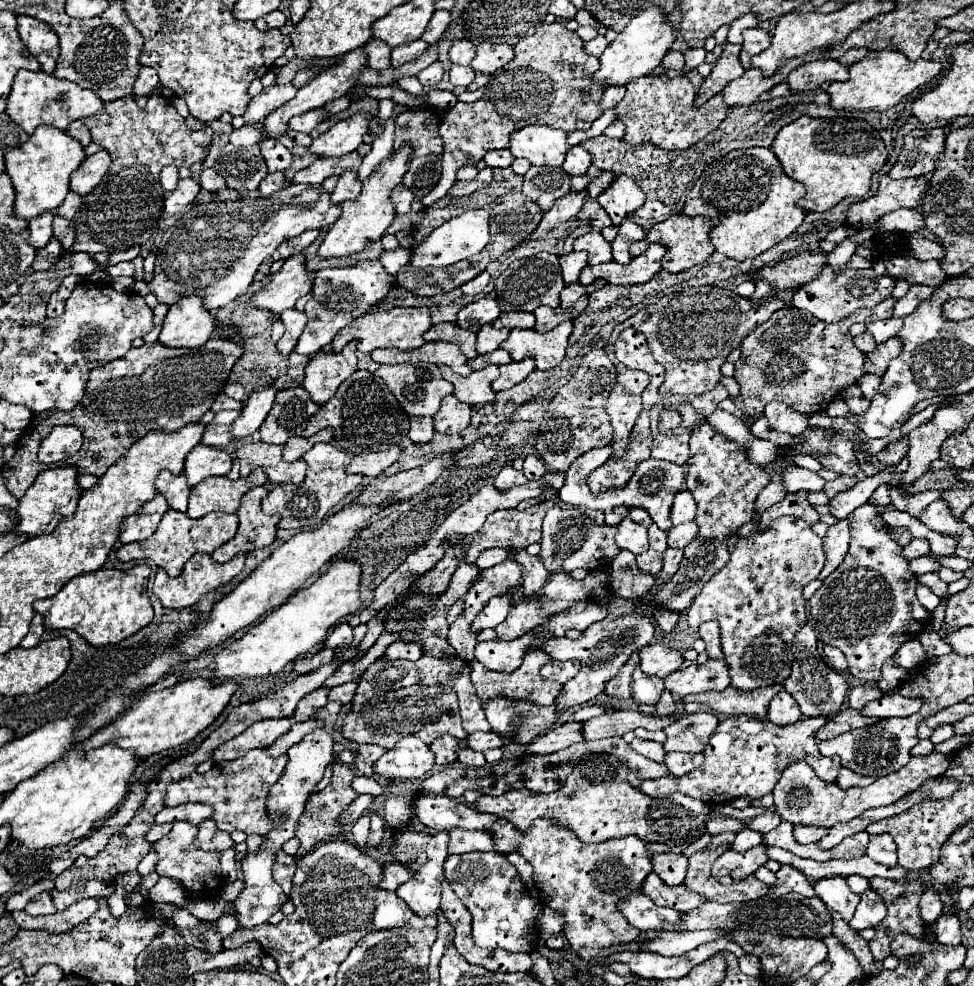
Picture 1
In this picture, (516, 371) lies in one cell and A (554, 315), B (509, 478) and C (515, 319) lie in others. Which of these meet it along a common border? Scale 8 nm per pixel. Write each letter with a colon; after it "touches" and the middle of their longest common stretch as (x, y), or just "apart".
A: apart
B: apart
C: apart

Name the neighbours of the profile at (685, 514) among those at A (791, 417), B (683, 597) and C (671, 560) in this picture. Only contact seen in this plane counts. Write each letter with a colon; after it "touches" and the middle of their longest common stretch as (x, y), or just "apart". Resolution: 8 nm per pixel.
A: apart
B: touches (694, 501)
C: apart

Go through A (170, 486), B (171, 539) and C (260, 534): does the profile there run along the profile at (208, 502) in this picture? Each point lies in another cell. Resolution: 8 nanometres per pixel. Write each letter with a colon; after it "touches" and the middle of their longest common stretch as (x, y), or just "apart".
A: touches (188, 499)
B: touches (207, 513)
C: touches (245, 493)

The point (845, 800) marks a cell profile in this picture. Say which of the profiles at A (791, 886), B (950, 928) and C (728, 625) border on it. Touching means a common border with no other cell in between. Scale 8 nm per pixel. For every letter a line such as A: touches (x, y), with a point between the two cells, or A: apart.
A: apart
B: apart
C: apart

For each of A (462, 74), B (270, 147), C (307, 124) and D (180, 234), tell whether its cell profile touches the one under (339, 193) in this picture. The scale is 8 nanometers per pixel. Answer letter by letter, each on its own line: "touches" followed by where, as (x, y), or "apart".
A: apart
B: apart
C: apart
D: touches (331, 201)

